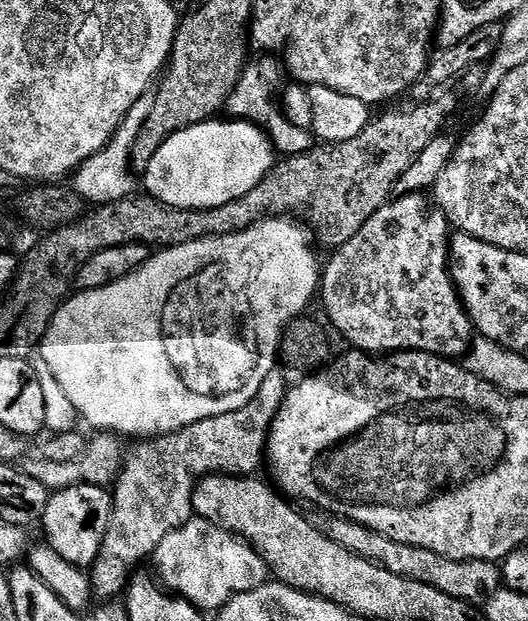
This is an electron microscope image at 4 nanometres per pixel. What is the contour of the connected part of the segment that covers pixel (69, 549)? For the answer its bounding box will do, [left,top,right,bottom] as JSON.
[42,486,112,569]

